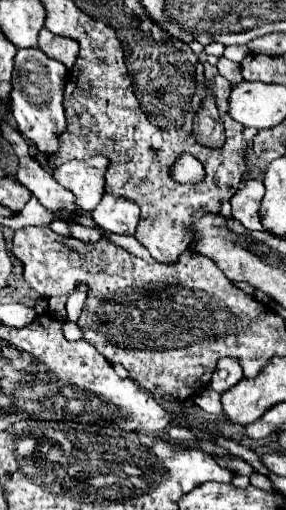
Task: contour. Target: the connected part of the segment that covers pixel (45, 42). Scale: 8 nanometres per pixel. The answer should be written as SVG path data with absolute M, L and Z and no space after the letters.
M46 28L40 30L40 38L38 38L38 48L54 58L54 60L60 60L66 68L72 68L74 62L76 62L76 56L78 56L78 44L72 40L72 38L62 38L62 36L56 36L52 32L48 32Z

